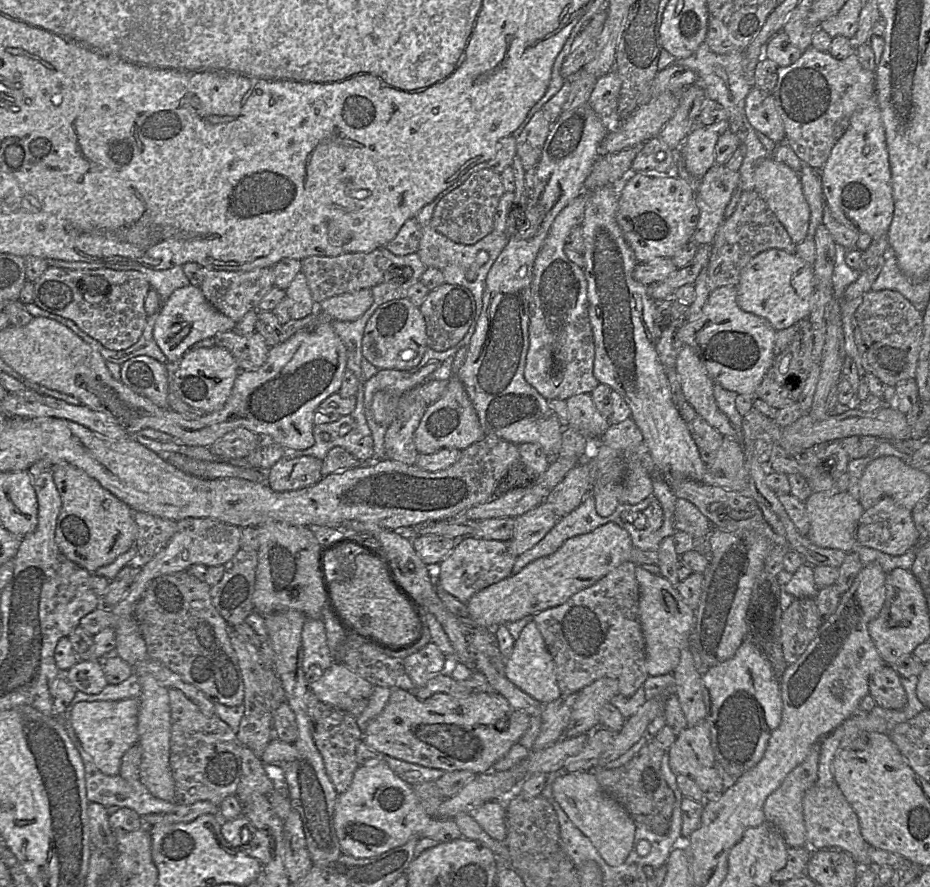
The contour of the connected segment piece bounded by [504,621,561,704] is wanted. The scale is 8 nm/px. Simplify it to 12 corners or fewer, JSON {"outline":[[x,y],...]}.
{"outline":[[533,621],[515,639],[504,674],[541,704],[561,695]]}

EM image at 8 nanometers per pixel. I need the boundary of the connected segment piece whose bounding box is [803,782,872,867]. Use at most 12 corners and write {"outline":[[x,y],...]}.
{"outline":[[835,782],[803,797],[810,848],[872,865],[858,817]]}

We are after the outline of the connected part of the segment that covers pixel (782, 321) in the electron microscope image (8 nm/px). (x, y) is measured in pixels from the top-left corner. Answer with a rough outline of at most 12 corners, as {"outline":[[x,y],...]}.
{"outline":[[772,248],[740,273],[739,308],[778,331],[809,317],[813,267]]}

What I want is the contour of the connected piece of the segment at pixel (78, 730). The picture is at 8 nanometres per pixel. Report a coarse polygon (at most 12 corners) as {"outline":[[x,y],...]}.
{"outline":[[137,698],[83,701],[71,725],[103,774],[138,742]]}

